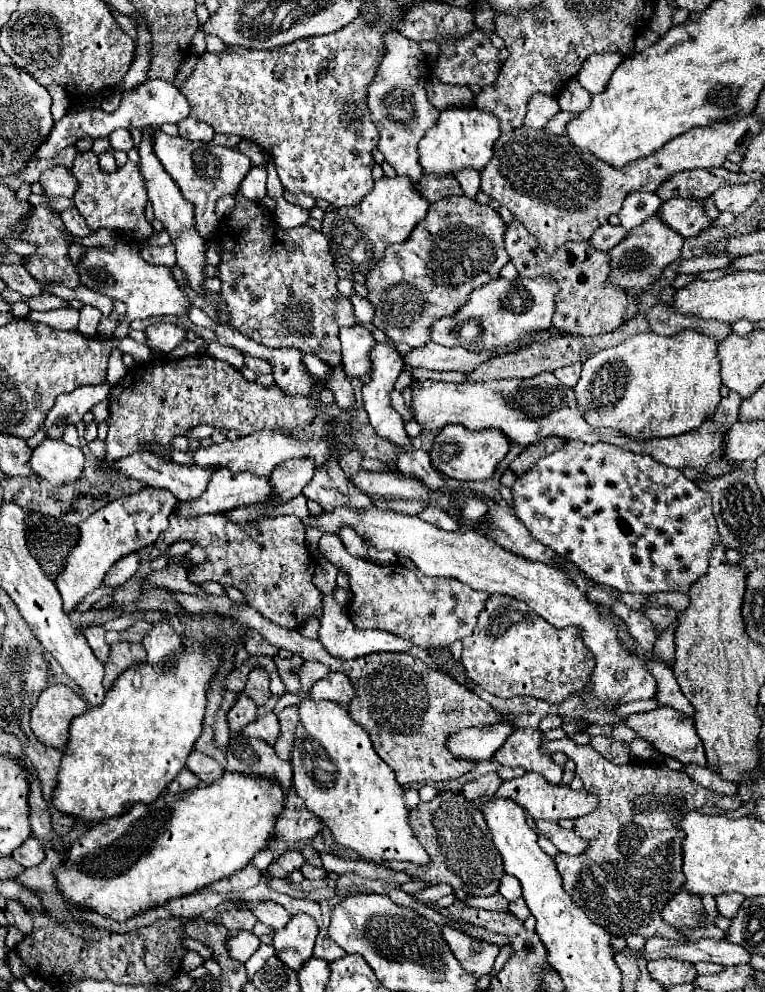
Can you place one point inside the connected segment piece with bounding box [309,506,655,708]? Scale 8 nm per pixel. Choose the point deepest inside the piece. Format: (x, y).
(619, 677)

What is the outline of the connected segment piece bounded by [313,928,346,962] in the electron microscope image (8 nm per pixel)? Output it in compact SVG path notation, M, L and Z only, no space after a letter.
M323 928L321 932L319 932L319 936L317 936L317 942L315 942L315 952L313 952L313 956L317 956L317 958L323 958L328 962L335 961L339 958L345 956L346 952L339 947L329 936L327 936L327 930Z

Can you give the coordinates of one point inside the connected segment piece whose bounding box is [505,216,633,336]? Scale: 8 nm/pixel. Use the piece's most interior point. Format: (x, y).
(587, 306)

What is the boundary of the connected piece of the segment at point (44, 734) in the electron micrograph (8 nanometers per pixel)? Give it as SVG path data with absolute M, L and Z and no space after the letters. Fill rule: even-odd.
M53 684L39 694L31 710L31 730L43 744L63 750L69 740L71 720L85 710L87 702L69 686Z

